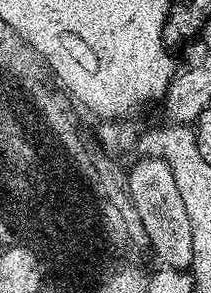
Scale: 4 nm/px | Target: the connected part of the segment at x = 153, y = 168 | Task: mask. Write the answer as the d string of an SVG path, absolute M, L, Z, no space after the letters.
M144 156L135 166L130 166L127 191L149 235L150 252L159 256L168 269L190 270L193 263L193 229L189 213L185 211L185 199L181 199L170 167L159 158Z

